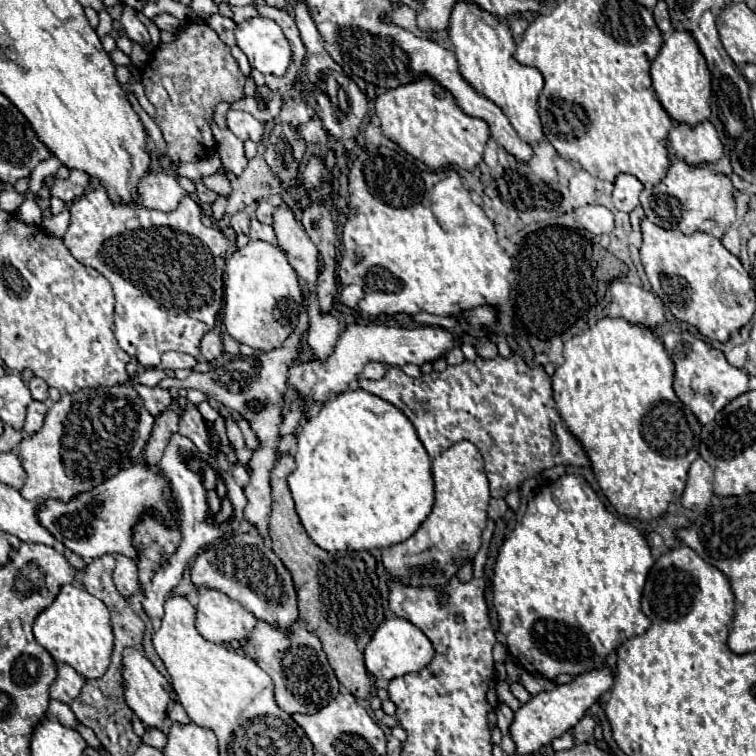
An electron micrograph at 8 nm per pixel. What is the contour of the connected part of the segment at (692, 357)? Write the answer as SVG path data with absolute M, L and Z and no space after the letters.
M667 332L663 334L663 342L675 360L673 388L679 400L691 408L691 412L697 416L701 424L711 422L723 406L727 406L731 400L735 400L737 396L749 390L747 386L749 376L741 368L731 366L721 350L709 346L707 342L693 336L691 332Z

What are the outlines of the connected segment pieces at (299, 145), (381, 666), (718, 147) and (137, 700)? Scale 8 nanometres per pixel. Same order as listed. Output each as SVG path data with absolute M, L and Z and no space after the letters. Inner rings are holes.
M277 124L269 136L265 160L277 172L283 186L299 186L299 166L305 156L305 142L297 140L297 132L287 124Z
M389 618L383 620L371 642L365 648L365 666L373 678L399 678L409 672L417 672L425 668L435 656L431 640L409 620L405 618Z
M709 120L695 126L677 124L669 134L669 150L673 158L681 158L693 166L705 162L717 164L723 158L723 144Z
M127 648L123 652L123 680L125 680L125 698L129 708L149 726L163 730L167 720L167 704L171 700L169 682L157 672L157 668L145 658L143 652L135 648Z

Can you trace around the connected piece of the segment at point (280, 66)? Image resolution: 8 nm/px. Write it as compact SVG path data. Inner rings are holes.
M249 18L237 24L237 46L261 74L283 76L291 64L291 44L283 30L269 18Z

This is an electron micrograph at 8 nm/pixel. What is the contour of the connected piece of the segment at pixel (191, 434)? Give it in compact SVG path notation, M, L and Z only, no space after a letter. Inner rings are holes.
M187 406L187 408L181 412L179 434L191 438L201 452L211 454L211 440L209 440L207 428L205 428L205 420L203 420L203 416L199 414L199 410L197 410L195 406Z

